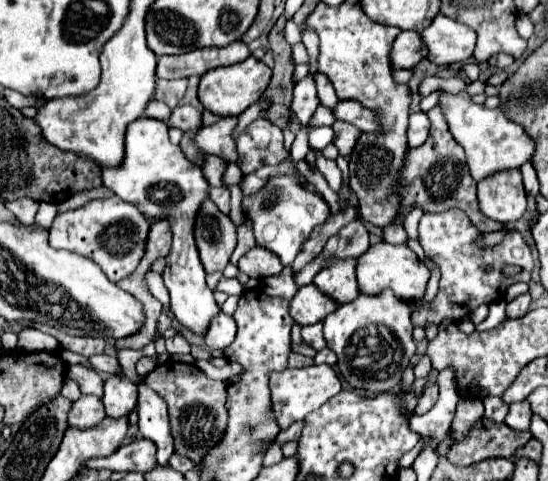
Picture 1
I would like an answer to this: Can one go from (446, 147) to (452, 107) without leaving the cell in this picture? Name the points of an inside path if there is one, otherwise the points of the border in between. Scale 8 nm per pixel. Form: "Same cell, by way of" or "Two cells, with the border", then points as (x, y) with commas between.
Two cells, with the border (437, 106), (441, 108), (442, 116), (446, 119), (446, 124), (448, 124), (449, 131), (454, 140), (463, 148), (466, 164), (474, 182)

